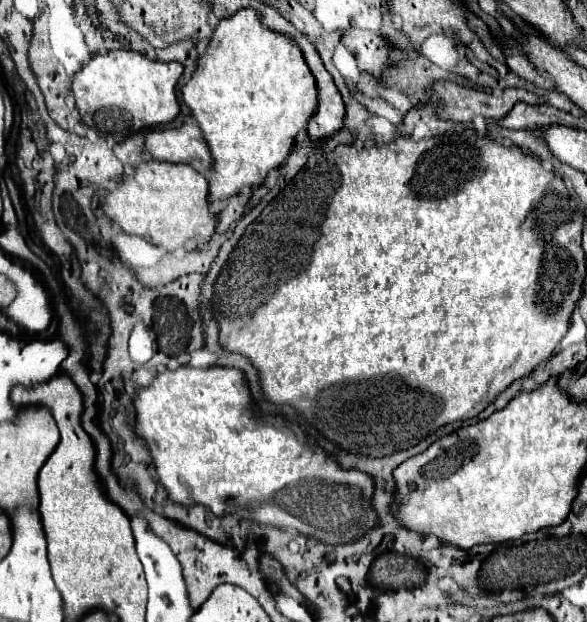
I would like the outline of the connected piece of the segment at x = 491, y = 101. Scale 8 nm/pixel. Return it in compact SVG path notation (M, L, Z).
M438 81L434 83L432 87L434 91L434 97L432 101L438 101L442 103L442 109L440 109L440 117L442 119L456 119L456 121L472 121L474 115L482 115L482 117L506 117L510 113L510 109L514 107L516 101L524 101L528 105L542 105L546 103L544 97L538 97L522 87L508 87L504 91L480 91L480 89L472 89L472 87L464 87L464 85L458 85L458 83L452 83L452 81Z

